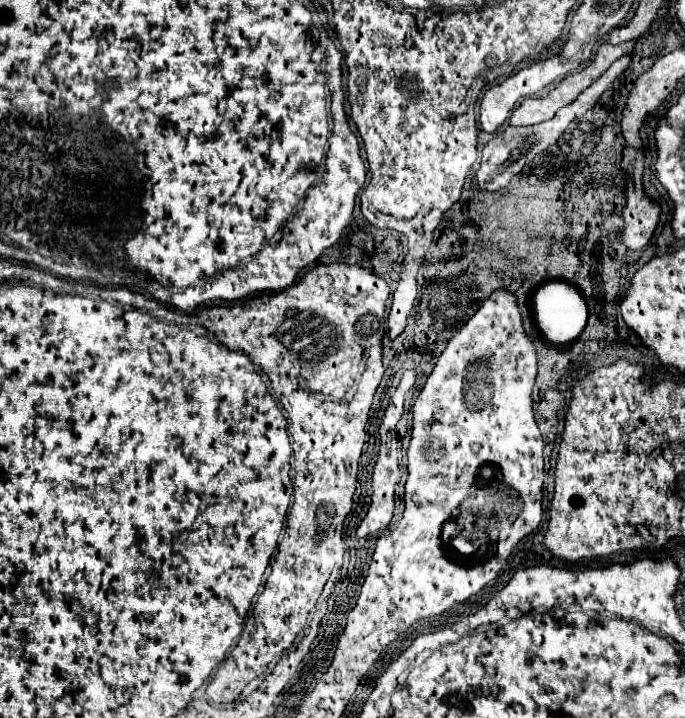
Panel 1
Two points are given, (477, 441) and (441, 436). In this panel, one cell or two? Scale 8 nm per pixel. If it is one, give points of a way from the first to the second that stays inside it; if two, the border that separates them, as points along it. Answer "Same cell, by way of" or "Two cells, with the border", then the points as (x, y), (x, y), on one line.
Same cell, by way of (447, 433)

